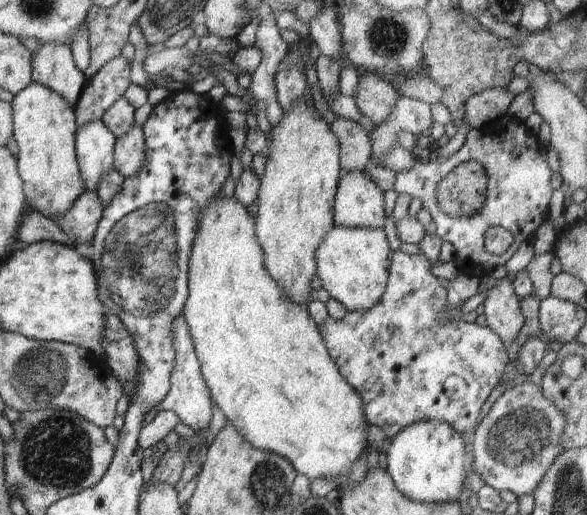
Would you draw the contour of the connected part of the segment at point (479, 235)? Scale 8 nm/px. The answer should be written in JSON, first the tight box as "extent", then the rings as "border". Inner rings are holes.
{"extent":[394,118,554,280],"border":[[[509,118],[509,134],[493,130],[492,136],[487,128],[469,128],[464,144],[453,156],[440,164],[436,159],[431,159],[426,164],[417,160],[411,171],[396,174],[394,190],[399,195],[406,194],[421,200],[422,206],[435,221],[436,235],[455,247],[454,260],[458,271],[483,280],[497,266],[505,265],[519,244],[529,240],[529,236],[537,229],[547,226],[553,215],[551,206],[548,205],[554,191],[550,185],[552,171],[545,155],[548,148],[540,143],[538,137],[515,118]],[[467,161],[475,161],[484,166],[488,178],[486,197],[478,213],[452,217],[440,209],[440,204],[432,193],[432,185],[439,183],[456,166]],[[490,226],[501,226],[514,236],[513,244],[502,255],[491,254],[485,248],[485,233]]]}

